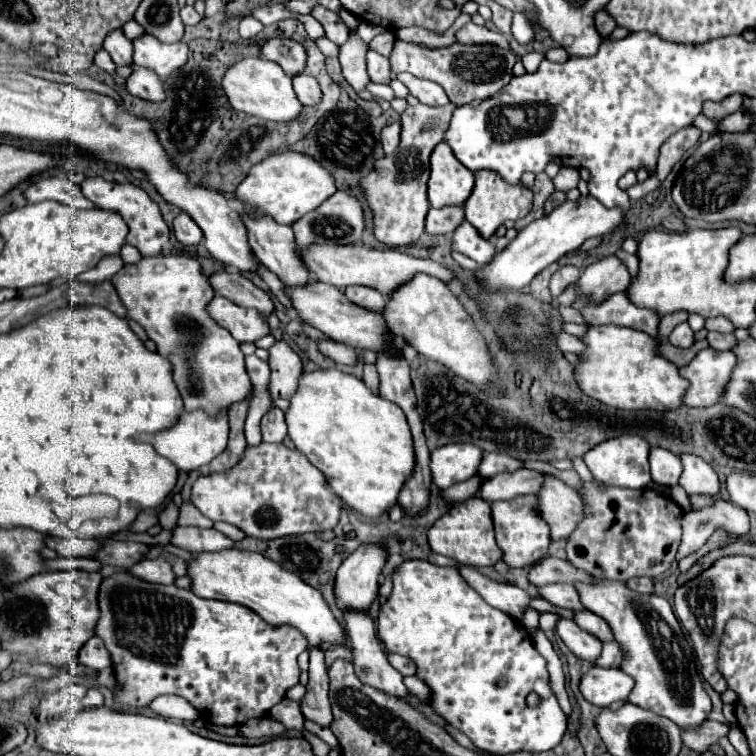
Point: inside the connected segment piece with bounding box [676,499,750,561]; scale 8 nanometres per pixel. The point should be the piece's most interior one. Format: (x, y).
(698, 525)

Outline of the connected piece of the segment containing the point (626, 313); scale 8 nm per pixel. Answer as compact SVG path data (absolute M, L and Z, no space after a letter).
M614 293L602 305L582 309L582 317L586 319L588 325L606 325L606 323L626 325L644 331L652 337L656 337L656 327L660 321L658 315L654 315L654 311L634 307L626 299L626 293Z

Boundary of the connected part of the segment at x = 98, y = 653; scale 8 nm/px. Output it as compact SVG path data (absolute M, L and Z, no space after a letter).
M98 635L88 639L84 643L84 647L80 649L80 663L94 669L94 671L100 671L100 669L112 665L110 651L104 647L104 643L102 643L102 639Z

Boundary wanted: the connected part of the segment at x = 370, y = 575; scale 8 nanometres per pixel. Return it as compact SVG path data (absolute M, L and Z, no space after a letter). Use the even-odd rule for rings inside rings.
M362 545L342 561L334 583L336 607L342 613L368 613L370 603L378 597L378 577L384 563L382 545Z

